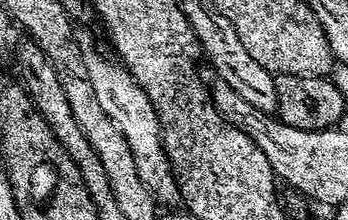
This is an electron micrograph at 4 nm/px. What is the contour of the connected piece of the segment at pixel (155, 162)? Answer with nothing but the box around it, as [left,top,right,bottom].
[74,31,180,203]

